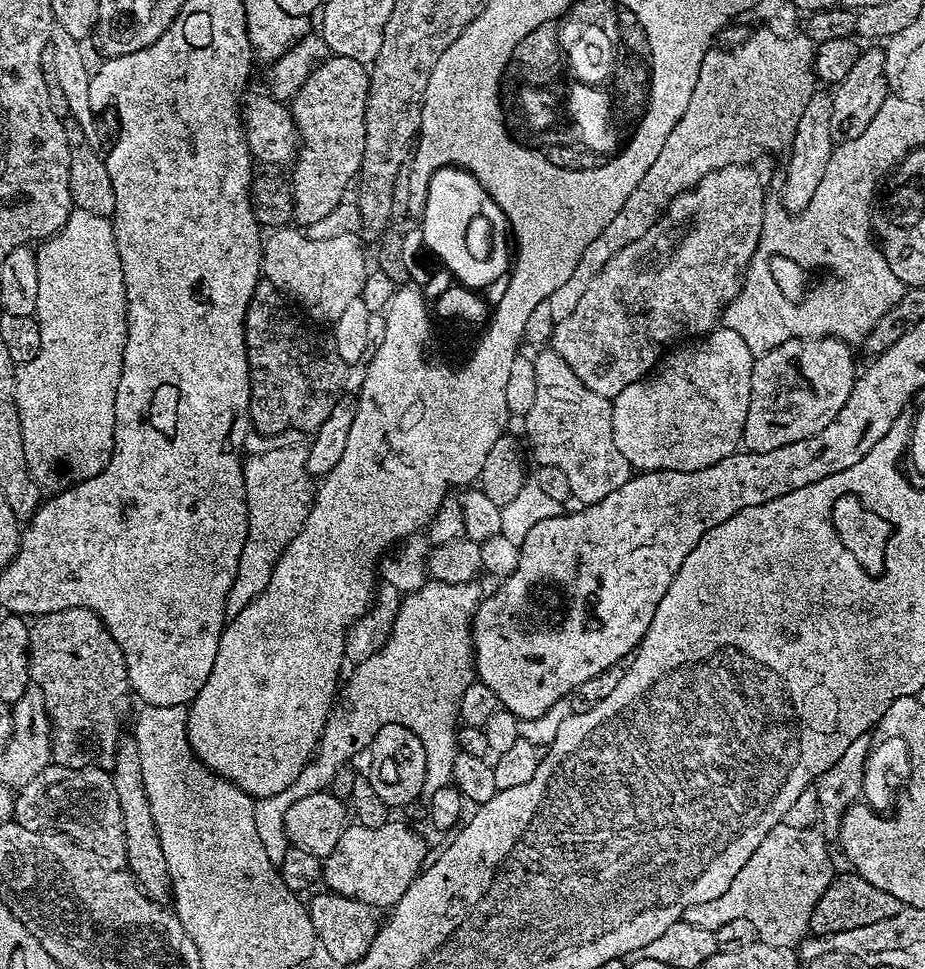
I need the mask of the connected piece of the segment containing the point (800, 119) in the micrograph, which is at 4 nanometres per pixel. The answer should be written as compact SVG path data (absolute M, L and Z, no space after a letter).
M816 92L799 109L796 117L796 126L792 129L790 141L790 152L792 157L788 160L788 165L784 168L784 185L780 188L779 203L784 205L787 212L799 214L810 206L810 198L822 186L822 178L826 178L828 163L834 151L834 141L830 128L831 95Z

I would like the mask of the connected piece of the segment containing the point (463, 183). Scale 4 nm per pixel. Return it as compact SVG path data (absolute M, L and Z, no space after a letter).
M439 168L430 178L420 219L425 246L452 272L459 285L483 290L507 275L512 262L508 219L468 171Z

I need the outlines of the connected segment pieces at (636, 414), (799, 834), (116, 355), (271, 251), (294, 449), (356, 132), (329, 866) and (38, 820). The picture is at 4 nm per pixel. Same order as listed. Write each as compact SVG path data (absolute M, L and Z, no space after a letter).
M717 326L706 336L681 343L679 348L680 351L669 351L663 357L659 370L643 376L638 382L630 382L622 394L611 397L614 446L618 446L618 454L622 454L622 458L640 472L702 470L732 455L741 447L744 438L746 410L750 410L750 374L754 363L754 353L746 340L734 334L734 330Z
M779 824L766 834L721 897L686 906L682 920L716 932L731 919L749 919L761 943L796 948L809 931L810 914L818 898L836 875L826 840L819 832L816 828Z
M81 208L73 210L68 215L67 222L53 236L48 237L36 248L36 261L38 262L38 302L34 315L42 330L42 350L38 350L38 358L34 358L34 362L26 362L16 369L16 405L18 406L18 418L22 430L22 450L26 454L26 466L30 470L30 474L35 478L41 489L63 490L99 474L110 462L112 451L116 445L114 442L114 430L116 429L114 406L118 394L118 382L122 374L124 347L128 337L126 282L122 274L122 258L118 258L118 246L114 238L111 219L107 216L89 214Z
M285 226L275 229L269 236L272 237L263 241L263 279L297 305L300 303L313 316L313 321L335 322L350 302L361 299L366 267L359 235L341 234L339 238L315 240L295 227Z
M304 444L282 446L278 450L266 450L261 456L248 456L244 460L244 489L248 507L248 533L246 546L242 546L242 558L238 558L238 574L234 574L234 586L226 598L225 617L231 618L262 594L270 582L270 574L286 546L300 533L306 522L314 499L314 480L308 474Z
M329 55L327 59L321 59L317 63L310 78L302 82L302 90L298 90L298 94L290 101L298 137L298 147L294 163L291 165L292 176L290 175L294 198L292 219L304 230L314 222L319 222L325 214L330 214L334 206L345 203L347 196L344 195L347 194L348 187L350 192L354 181L360 175L362 154L366 150L366 98L369 69L362 62L354 62L354 58Z
M392 818L377 828L367 828L352 822L345 828L338 846L323 857L322 884L329 892L337 892L360 904L371 904L373 909L391 909L406 894L410 882L425 867L424 840L403 819Z
M49 764L46 770L42 770L42 774L38 774L38 778L34 778L31 782L26 782L24 788L19 789L14 796L14 820L15 823L26 826L26 830L38 830L39 832L60 832L64 836L68 836L75 844L80 844L87 852L92 852L98 858L98 862L102 866L106 866L106 870L114 870L122 872L127 869L128 855L126 854L126 834L122 826L122 806L118 806L118 790L114 790L114 782L112 781L111 771L103 768L83 768L82 770L74 770L66 766L58 766L57 764Z

